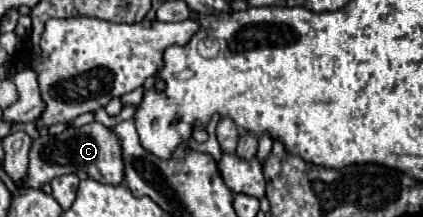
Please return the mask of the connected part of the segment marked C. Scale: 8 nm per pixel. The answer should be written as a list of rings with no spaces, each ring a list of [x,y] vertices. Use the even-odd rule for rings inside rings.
[[[91,122],[79,128],[69,128],[59,136],[41,134],[37,140],[33,140],[31,152],[29,152],[27,176],[21,182],[21,186],[41,188],[53,178],[71,174],[71,172],[85,172],[89,178],[95,178],[97,182],[103,182],[103,184],[123,182],[123,160],[121,160],[119,142],[115,142],[115,136],[103,124]]]

